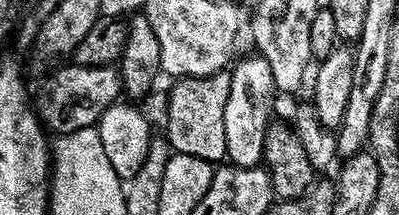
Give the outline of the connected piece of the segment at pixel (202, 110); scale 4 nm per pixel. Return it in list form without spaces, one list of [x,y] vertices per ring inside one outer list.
[[[226,70],[205,77],[176,78],[167,99],[167,132],[172,152],[201,157],[212,165],[227,159],[225,145],[225,101],[229,101],[231,76]]]

